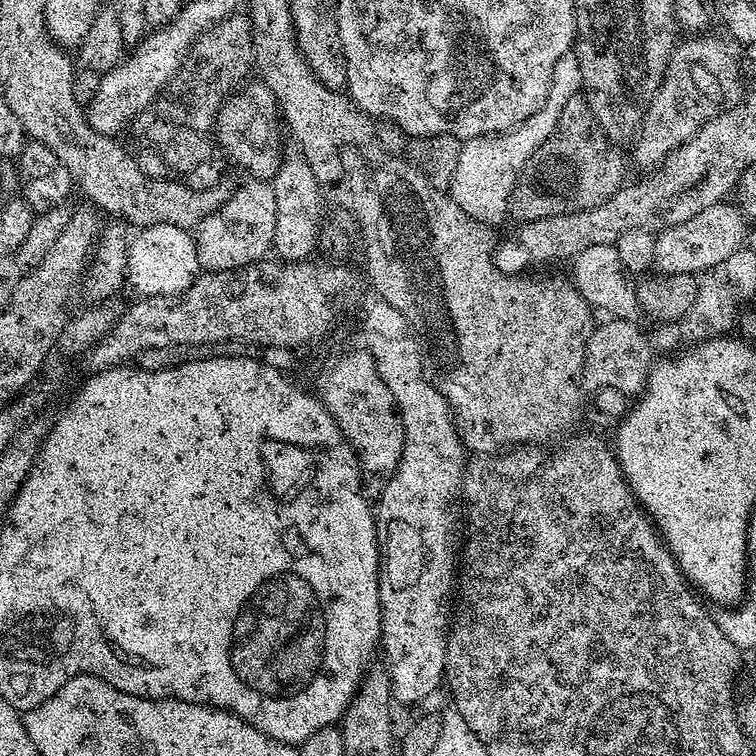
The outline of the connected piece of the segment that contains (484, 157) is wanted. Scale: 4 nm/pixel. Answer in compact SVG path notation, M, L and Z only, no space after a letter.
M575 51L562 54L554 66L553 77L550 78L550 94L546 94L546 106L538 110L538 114L530 114L526 122L508 132L500 132L497 136L479 136L462 143L462 155L458 157L458 167L454 170L454 182L450 195L470 218L489 226L497 226L508 216L510 194L514 190L514 182L518 174L530 162L530 158L554 134L558 126L558 118L562 118L562 109L570 98L581 95L582 66L578 66Z

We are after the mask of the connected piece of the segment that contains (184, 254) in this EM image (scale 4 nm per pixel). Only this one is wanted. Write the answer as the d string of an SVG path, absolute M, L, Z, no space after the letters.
M155 224L149 228L139 229L131 237L126 280L129 285L133 284L140 291L141 297L178 294L189 288L201 272L196 241L189 229L169 224Z

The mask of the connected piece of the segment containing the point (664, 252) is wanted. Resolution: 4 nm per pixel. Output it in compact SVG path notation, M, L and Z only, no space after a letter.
M721 202L706 206L706 210L694 214L678 226L670 226L656 238L656 264L660 272L666 274L703 274L718 262L726 262L730 254L745 247L748 238L749 221L739 207L732 202Z

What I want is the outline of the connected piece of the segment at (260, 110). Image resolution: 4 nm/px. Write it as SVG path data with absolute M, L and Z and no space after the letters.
M259 78L249 79L240 85L227 100L224 101L222 107L216 115L216 123L214 125L215 143L224 147L224 152L241 168L247 175L254 180L262 180L271 182L278 174L278 166L284 157L285 145L280 144L280 126L282 130L282 115L280 108L276 105L274 94L270 94L270 86L266 86L263 80Z

